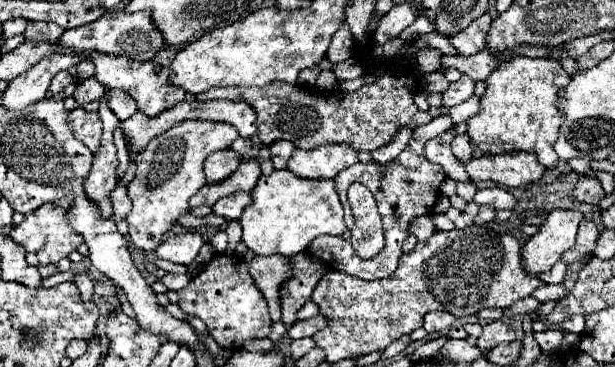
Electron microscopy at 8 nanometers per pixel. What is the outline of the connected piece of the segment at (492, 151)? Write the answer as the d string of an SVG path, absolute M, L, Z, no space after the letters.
M513 57L501 63L487 79L479 113L467 121L467 135L485 155L501 155L511 151L535 153L539 163L555 167L559 157L553 151L557 131L563 121L557 91L569 83L569 75L557 59Z

